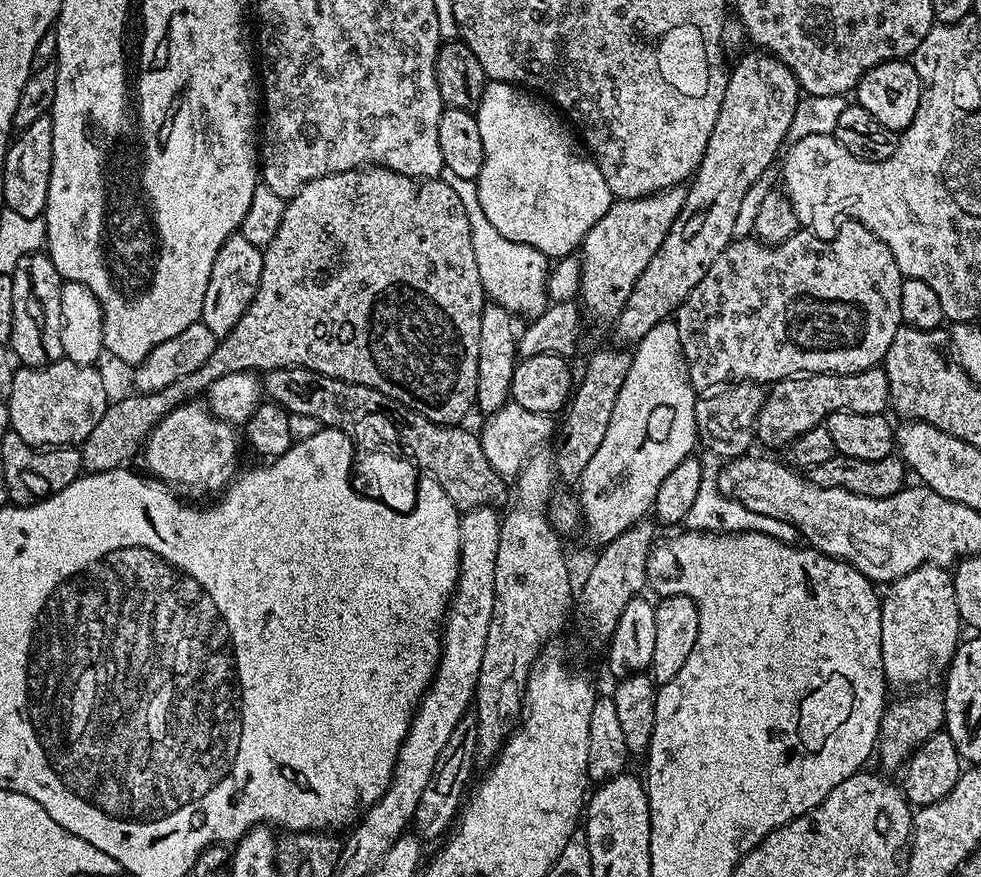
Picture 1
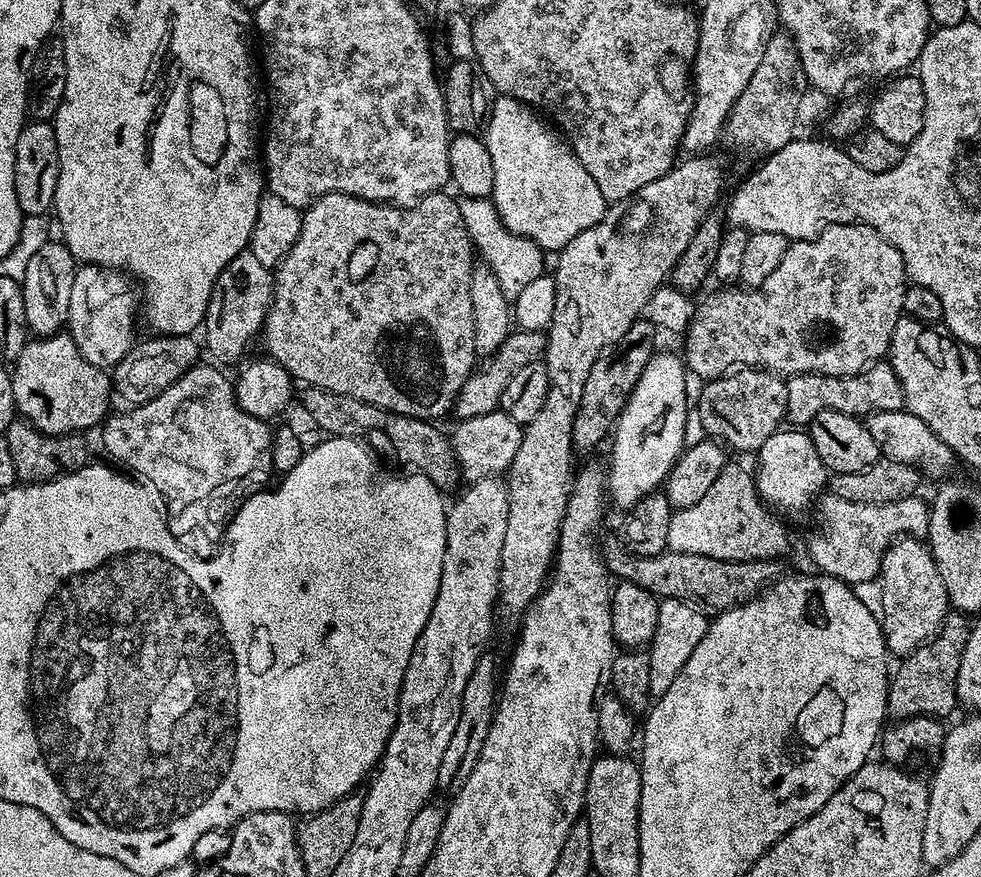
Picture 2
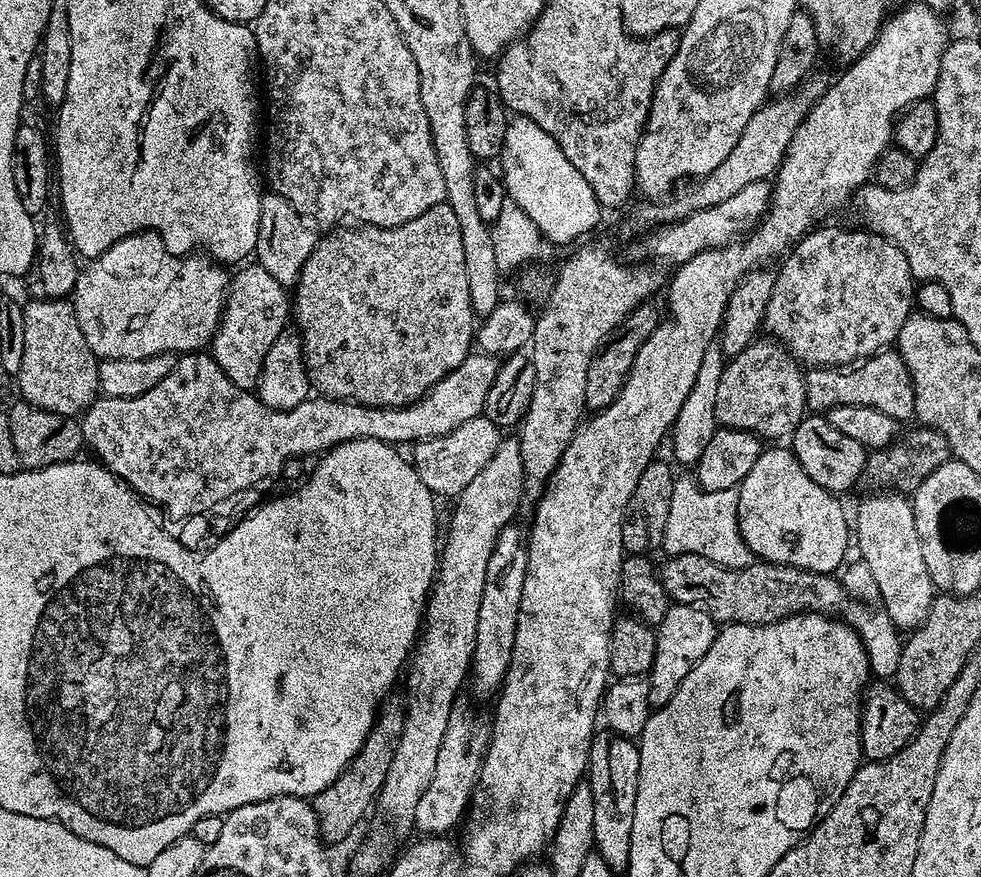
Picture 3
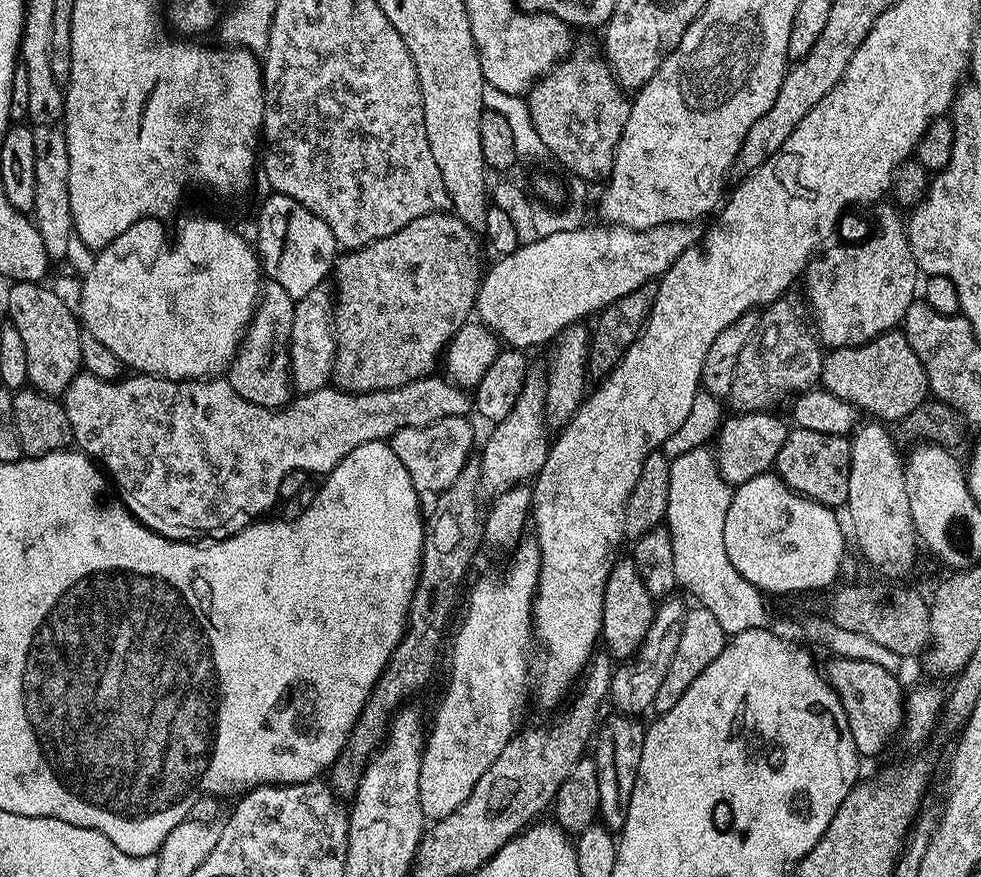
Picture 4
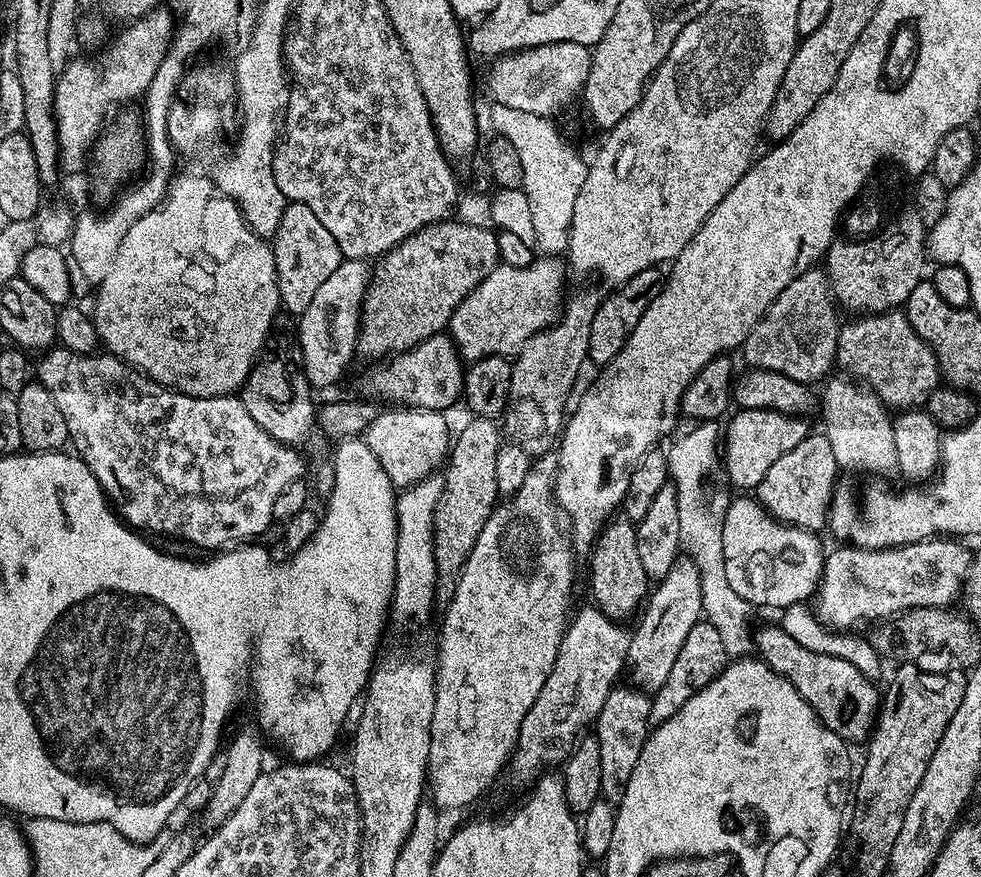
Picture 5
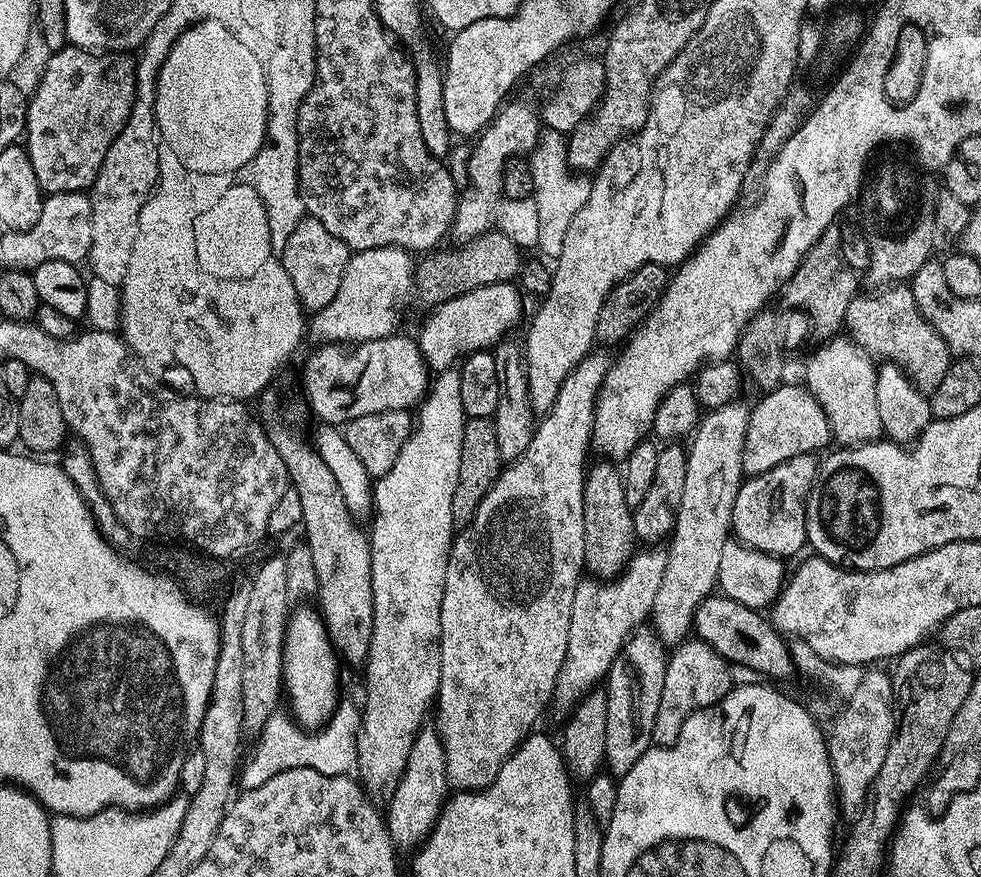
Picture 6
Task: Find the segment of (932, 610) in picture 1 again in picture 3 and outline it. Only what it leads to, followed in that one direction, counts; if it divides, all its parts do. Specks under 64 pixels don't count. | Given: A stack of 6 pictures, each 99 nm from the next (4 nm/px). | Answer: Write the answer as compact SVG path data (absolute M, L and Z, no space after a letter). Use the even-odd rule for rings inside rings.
M891 490L868 494L856 508L854 544L860 547L859 559L870 566L878 582L879 603L900 630L915 630L930 614L932 600L938 590L932 584L930 570L922 559L922 542L918 542L918 526L914 526L912 501L907 495Z

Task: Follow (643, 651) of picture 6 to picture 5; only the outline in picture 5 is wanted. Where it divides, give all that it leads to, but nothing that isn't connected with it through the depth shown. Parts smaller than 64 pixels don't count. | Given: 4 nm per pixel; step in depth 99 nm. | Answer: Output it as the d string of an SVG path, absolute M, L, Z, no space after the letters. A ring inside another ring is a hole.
M632 686L620 687L613 687L594 725L594 734L602 753L600 795L615 805L619 805L620 799L626 794L626 786L630 786L630 774L634 774L634 766L638 766L638 754L642 754L642 746L648 741L648 719L652 705L649 693Z

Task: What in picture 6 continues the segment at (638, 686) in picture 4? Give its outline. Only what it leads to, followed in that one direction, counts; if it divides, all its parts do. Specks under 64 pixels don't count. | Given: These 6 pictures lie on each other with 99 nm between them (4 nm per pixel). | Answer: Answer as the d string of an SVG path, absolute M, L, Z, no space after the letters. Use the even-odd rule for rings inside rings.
M733 402L723 404L703 413L691 437L692 445L687 445L688 461L686 462L686 486L682 490L682 502L678 506L676 525L666 544L668 562L666 575L662 578L662 587L654 598L654 606L650 617L651 627L660 641L666 646L675 646L687 639L693 631L693 620L699 604L717 591L718 565L722 559L722 546L730 543L732 532L732 511L734 498L738 498L740 485L746 479L743 470L743 447L746 446L749 405Z

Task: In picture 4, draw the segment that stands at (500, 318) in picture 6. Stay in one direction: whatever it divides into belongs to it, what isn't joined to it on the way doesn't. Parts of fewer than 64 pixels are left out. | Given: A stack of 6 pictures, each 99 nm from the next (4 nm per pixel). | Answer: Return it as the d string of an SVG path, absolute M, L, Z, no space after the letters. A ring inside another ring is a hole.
M696 222L663 224L641 232L623 226L603 227L581 226L569 232L542 236L521 243L520 247L510 254L499 257L495 261L497 264L489 272L487 269L483 273L480 291L476 293L474 312L479 323L496 333L512 350L529 350L528 348L536 348L539 344L547 345L555 341L571 324L583 321L583 316L591 317L599 313L601 308L610 306L618 298L630 294L630 290L638 290L638 286L651 284L663 276L668 267L683 252L690 250L690 246L694 246L702 235L701 225Z

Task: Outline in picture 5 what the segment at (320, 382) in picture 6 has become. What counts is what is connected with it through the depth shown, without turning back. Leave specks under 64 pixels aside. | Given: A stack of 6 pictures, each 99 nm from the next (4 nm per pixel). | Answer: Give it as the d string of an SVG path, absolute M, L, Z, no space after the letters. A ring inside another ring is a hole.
M437 334L429 340L423 340L408 352L401 352L385 359L383 363L373 368L376 369L361 378L359 395L376 402L389 400L392 403L389 405L392 406L444 412L456 399L459 401L464 394L466 364L455 340L448 334Z

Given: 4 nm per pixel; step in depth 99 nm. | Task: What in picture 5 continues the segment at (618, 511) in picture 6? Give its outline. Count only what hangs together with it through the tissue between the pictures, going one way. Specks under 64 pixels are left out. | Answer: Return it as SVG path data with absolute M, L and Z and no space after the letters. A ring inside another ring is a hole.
M623 514L613 516L604 525L600 535L596 537L596 542L592 545L592 550L587 560L588 584L592 587L591 603L603 610L611 620L628 622L632 615L633 619L641 611L642 605L647 601L650 591L650 581L638 555L638 534L636 533L635 523Z

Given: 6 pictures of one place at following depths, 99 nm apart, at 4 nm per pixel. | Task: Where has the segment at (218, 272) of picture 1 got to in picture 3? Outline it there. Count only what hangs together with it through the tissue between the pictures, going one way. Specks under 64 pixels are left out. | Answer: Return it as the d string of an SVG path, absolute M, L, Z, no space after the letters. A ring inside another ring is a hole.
M258 262L245 263L231 273L224 298L224 312L212 336L210 355L214 362L218 362L218 366L222 366L222 374L226 374L234 386L255 389L262 374L262 362L266 362L270 346L274 346L278 334L285 332L289 324L289 289Z

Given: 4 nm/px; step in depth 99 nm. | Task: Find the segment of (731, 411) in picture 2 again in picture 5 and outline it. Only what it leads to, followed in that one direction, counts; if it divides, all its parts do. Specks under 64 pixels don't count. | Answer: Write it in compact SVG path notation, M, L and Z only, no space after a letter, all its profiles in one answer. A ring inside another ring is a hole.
M813 266L807 268L766 310L766 314L750 330L750 334L744 340L742 353L749 369L761 368L778 374L786 374L786 378L794 378L798 382L812 386L815 380L823 381L831 368L836 364L836 343L840 333L841 317L836 317L838 305L832 295L832 286L828 282L828 273L823 267Z

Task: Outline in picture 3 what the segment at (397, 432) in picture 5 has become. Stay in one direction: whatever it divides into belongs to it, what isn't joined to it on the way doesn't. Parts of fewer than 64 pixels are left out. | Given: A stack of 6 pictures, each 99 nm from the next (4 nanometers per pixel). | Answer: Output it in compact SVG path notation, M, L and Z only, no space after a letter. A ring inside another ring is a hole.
M481 414L470 418L470 422L462 422L462 426L450 430L450 434L439 436L433 440L421 440L415 445L416 460L414 459L414 467L418 478L422 478L422 482L429 488L433 496L455 498L460 495L462 490L466 490L466 486L470 486L474 474L478 474L478 470L482 470L482 466L486 466L486 462L490 462L490 458L494 458L494 450L498 450L501 439L501 429Z

